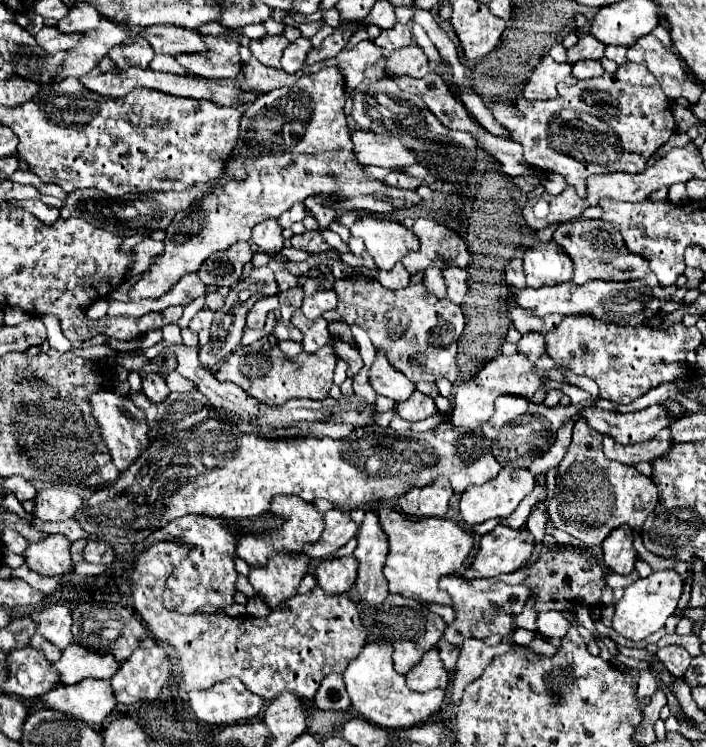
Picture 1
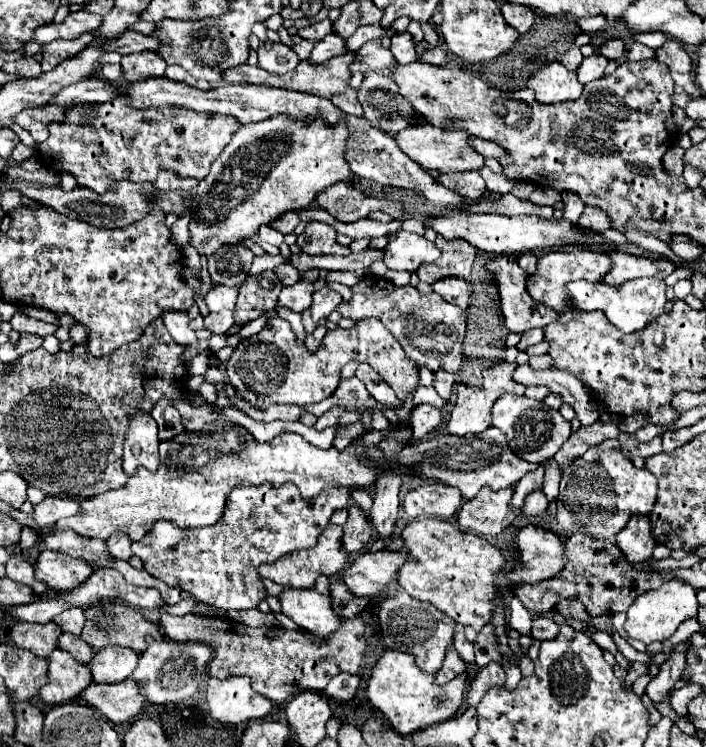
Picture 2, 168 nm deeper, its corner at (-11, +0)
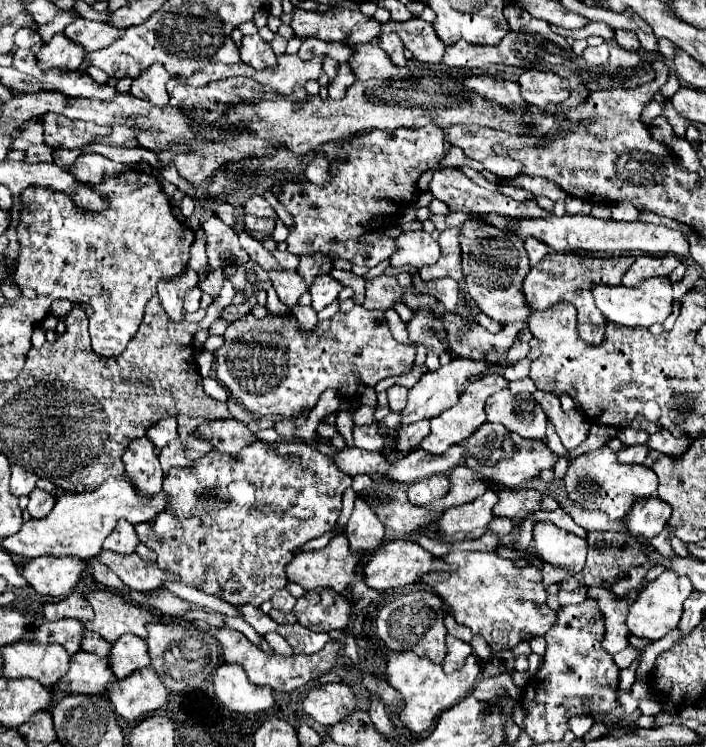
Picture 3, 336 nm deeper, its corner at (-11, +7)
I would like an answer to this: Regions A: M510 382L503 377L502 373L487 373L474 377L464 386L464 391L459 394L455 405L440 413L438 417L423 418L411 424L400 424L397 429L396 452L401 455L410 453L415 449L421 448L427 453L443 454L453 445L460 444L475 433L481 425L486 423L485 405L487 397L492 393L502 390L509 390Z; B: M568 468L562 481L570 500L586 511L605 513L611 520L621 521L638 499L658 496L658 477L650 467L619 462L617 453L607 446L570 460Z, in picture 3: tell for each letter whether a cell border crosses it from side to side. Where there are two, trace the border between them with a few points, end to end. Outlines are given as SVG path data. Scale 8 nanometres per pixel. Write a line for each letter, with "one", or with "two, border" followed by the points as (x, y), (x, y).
A: two, border (430, 418), (428, 434), (418, 445), (419, 447)
B: one

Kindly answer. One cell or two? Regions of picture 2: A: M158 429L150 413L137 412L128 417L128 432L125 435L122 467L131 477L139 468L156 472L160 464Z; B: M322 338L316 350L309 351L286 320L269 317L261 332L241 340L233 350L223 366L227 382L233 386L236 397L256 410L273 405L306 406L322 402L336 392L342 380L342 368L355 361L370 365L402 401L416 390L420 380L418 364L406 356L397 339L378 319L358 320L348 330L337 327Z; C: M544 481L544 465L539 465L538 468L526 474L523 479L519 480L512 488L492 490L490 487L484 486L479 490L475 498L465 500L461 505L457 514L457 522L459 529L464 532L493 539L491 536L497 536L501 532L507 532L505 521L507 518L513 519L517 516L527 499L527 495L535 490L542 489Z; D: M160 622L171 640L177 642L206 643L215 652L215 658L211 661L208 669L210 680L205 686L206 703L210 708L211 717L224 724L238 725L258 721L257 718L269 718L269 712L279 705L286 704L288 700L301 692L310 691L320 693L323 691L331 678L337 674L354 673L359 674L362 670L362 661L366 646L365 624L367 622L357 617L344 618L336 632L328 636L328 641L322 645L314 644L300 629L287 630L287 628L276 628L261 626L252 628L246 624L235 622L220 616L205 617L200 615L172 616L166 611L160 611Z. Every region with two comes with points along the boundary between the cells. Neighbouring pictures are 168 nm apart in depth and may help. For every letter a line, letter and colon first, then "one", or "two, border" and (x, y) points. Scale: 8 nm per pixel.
A: one
B: one
C: two, border (514, 487), (509, 505), (520, 510)
D: two, border (210, 677), (223, 678), (229, 675), (244, 674), (256, 691), (268, 697), (276, 704)

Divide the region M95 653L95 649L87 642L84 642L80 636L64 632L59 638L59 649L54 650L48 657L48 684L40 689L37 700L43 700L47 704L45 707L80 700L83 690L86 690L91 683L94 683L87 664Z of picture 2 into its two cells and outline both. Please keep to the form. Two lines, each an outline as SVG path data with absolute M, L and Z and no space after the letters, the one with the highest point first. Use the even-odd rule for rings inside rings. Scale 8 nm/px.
M64 632L60 636L59 649L69 652L73 658L76 658L76 660L83 664L88 664L96 653L95 649L87 644L87 642L84 642L80 636L70 634L69 632Z
M56 649L48 657L48 684L40 689L37 700L43 700L47 704L45 707L80 700L83 690L86 690L91 683L94 683L94 681L87 664L79 662L67 651Z

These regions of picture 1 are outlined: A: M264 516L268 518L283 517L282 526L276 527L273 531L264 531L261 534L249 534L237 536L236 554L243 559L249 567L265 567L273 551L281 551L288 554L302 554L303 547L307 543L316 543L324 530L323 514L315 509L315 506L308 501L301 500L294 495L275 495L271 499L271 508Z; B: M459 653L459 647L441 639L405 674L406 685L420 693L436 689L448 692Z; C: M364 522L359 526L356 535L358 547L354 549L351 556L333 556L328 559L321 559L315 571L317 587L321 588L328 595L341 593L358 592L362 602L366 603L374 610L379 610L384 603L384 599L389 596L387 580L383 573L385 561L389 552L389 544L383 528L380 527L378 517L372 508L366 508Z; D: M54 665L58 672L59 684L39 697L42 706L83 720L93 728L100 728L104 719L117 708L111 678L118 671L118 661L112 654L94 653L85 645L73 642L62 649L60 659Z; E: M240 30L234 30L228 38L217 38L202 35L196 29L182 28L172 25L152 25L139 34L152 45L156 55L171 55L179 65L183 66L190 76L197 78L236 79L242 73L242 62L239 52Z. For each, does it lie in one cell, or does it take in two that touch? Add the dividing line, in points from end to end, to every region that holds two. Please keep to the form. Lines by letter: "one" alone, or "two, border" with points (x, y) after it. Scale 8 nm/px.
A: one
B: two, border (437, 646), (439, 659), (445, 669), (451, 674)
C: two, border (354, 555), (358, 562), (358, 567), (353, 590)
D: two, border (110, 680), (87, 677), (75, 683), (59, 684)
E: two, border (203, 36), (202, 39), (207, 47), (205, 51), (180, 53), (175, 57)

